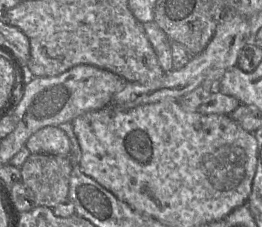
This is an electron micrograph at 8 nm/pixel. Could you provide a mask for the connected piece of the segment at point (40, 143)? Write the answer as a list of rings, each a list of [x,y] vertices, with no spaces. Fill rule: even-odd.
[[[55,126],[39,129],[27,140],[25,147],[36,154],[54,154],[68,156],[71,143],[64,131]]]

